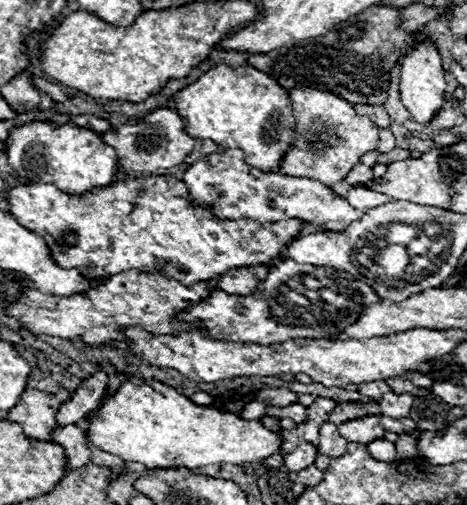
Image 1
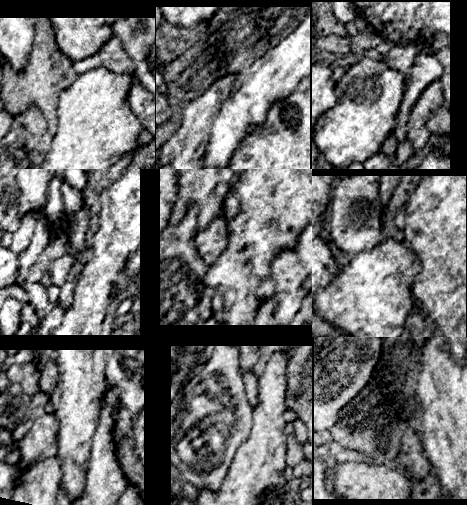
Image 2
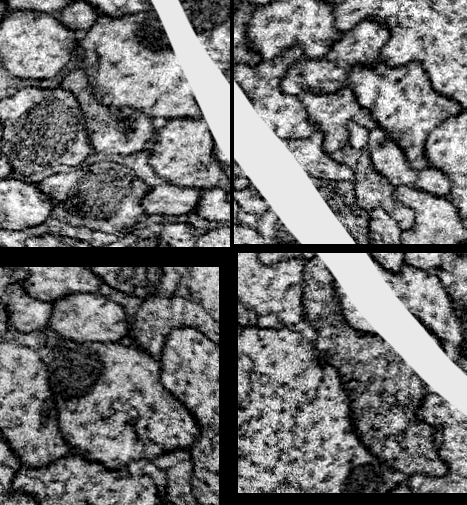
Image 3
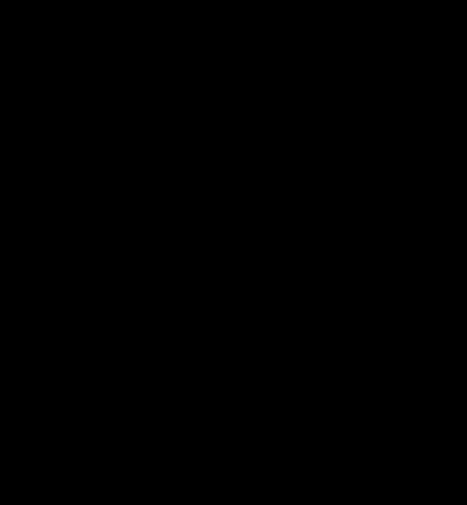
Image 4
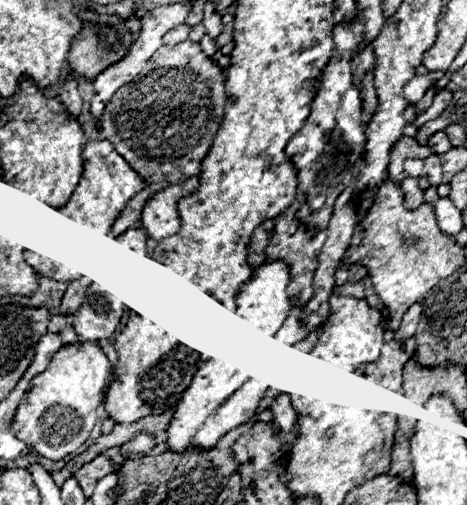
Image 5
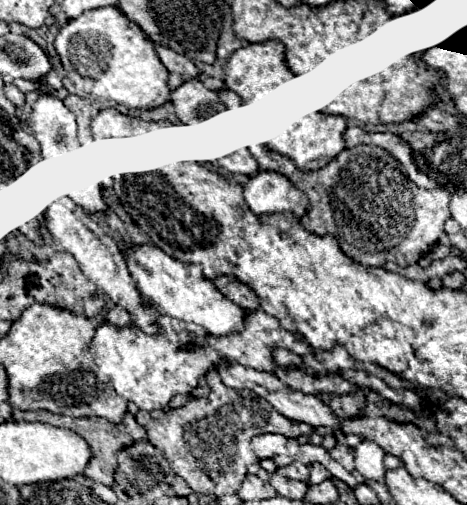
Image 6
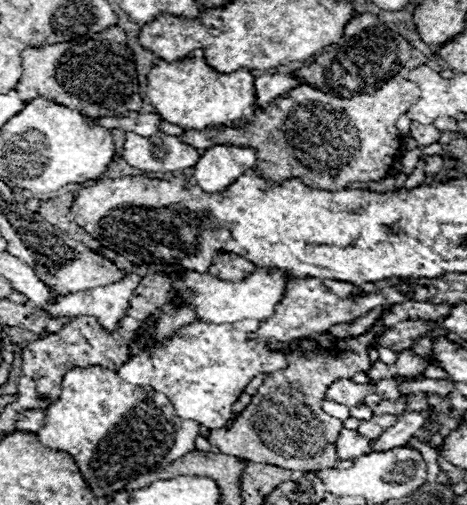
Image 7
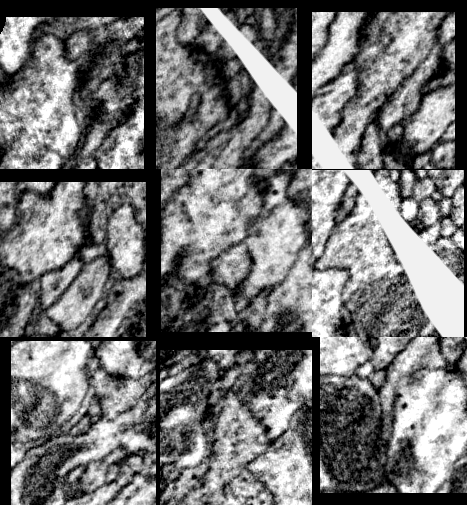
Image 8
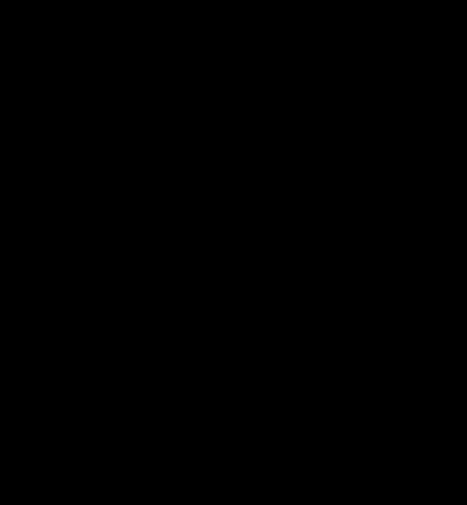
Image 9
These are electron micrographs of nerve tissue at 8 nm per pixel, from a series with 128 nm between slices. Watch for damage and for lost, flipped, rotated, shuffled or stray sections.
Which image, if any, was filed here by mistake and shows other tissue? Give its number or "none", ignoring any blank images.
3

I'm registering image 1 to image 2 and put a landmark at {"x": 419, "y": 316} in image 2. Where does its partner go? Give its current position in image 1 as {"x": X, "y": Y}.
{"x": 235, "y": 57}

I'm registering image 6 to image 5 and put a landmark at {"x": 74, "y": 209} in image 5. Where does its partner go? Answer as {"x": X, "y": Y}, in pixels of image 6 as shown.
{"x": 267, "y": 71}

